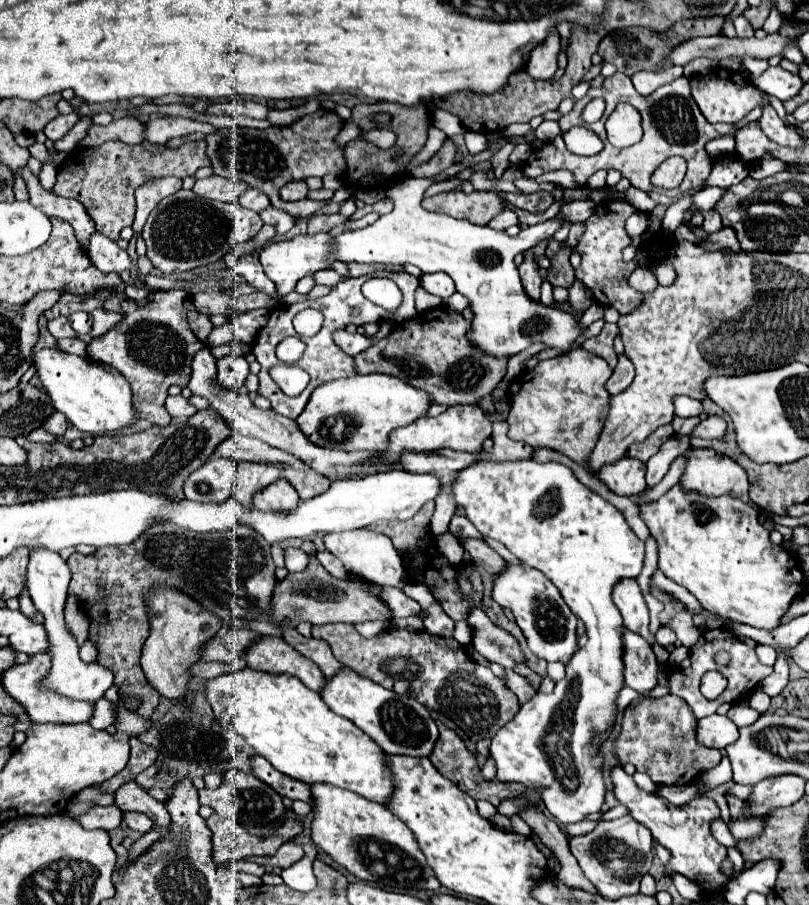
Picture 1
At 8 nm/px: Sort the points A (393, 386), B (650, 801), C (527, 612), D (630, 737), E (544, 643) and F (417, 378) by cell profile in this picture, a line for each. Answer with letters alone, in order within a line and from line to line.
A
B
C E
D
F

